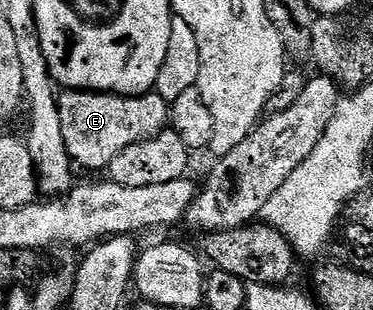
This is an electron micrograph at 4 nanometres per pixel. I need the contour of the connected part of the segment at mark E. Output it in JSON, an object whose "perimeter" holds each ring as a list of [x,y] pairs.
{"perimeter":[[[68,90],[59,97],[62,138],[77,165],[84,168],[107,169],[115,156],[126,146],[148,140],[165,131],[170,120],[170,104],[153,90],[145,96],[113,96],[111,92]]]}

